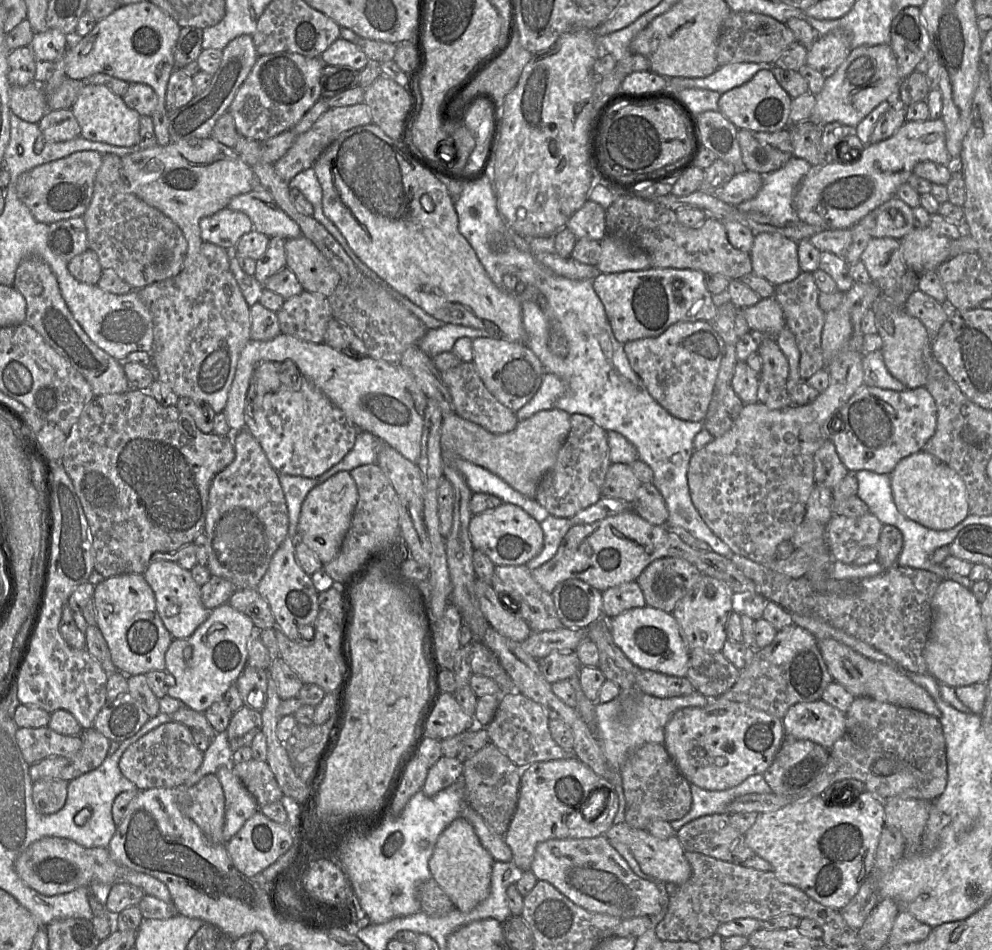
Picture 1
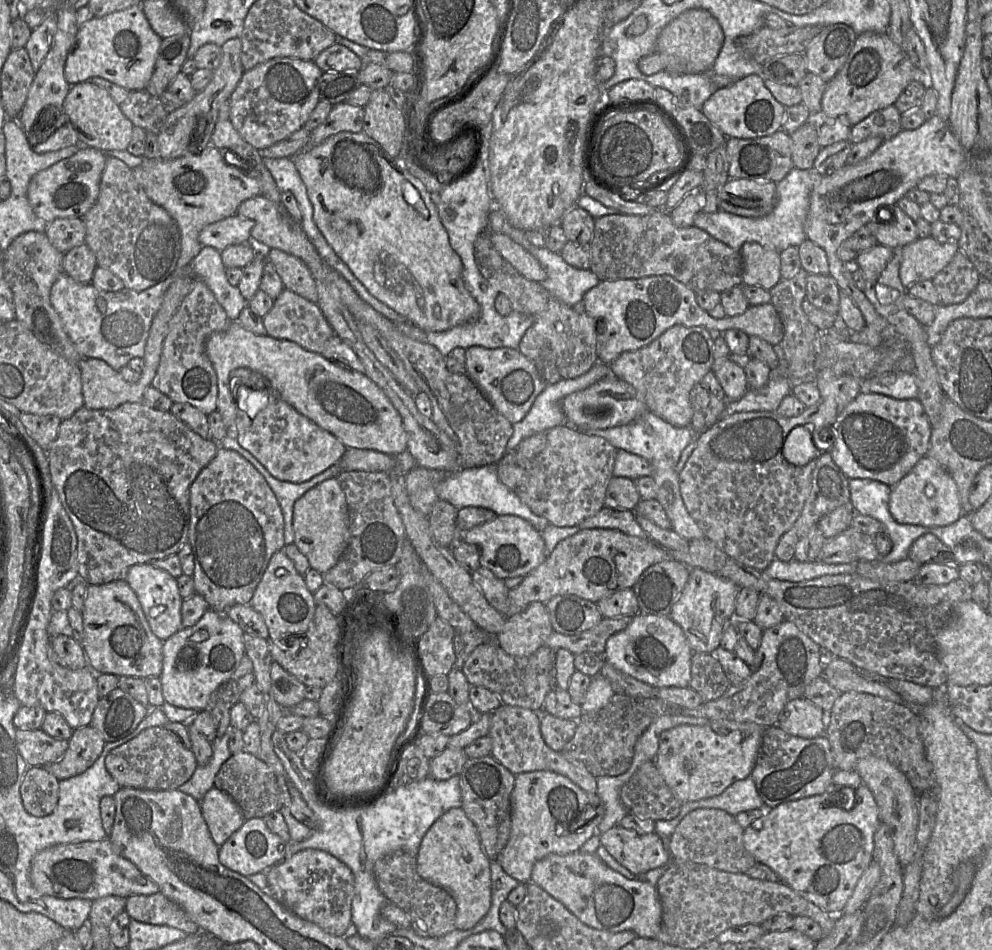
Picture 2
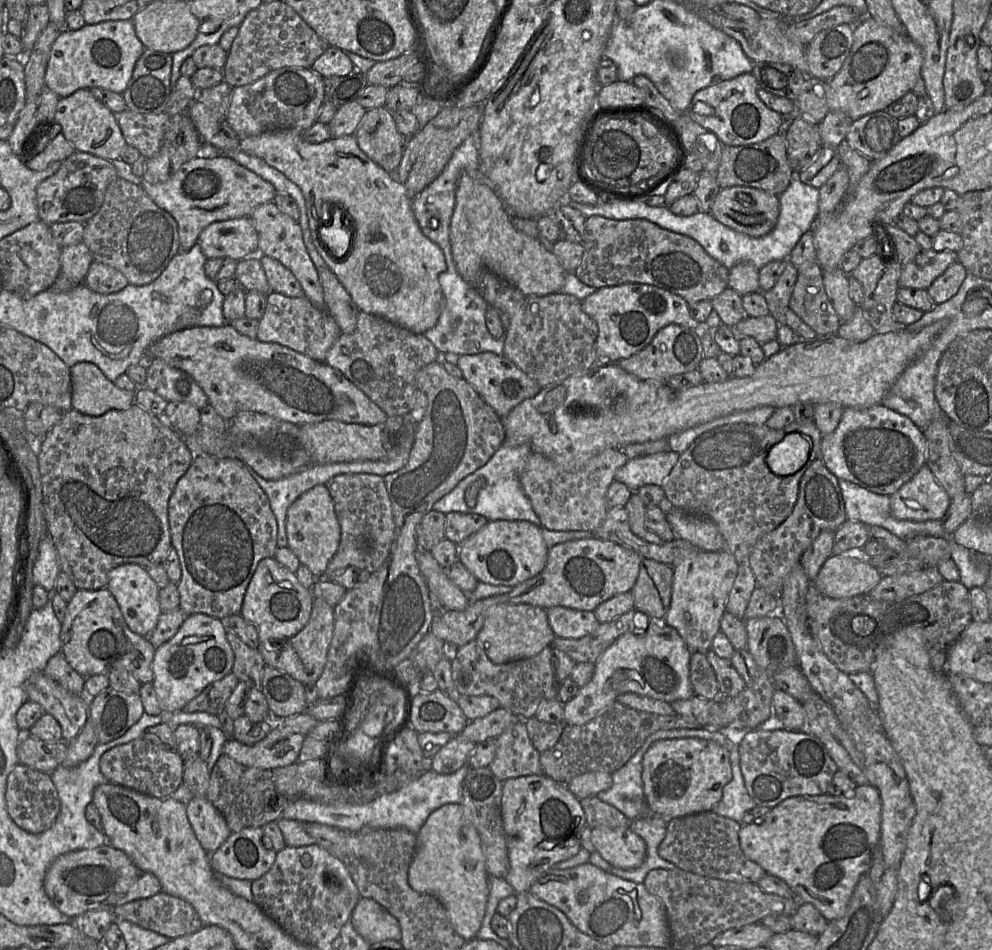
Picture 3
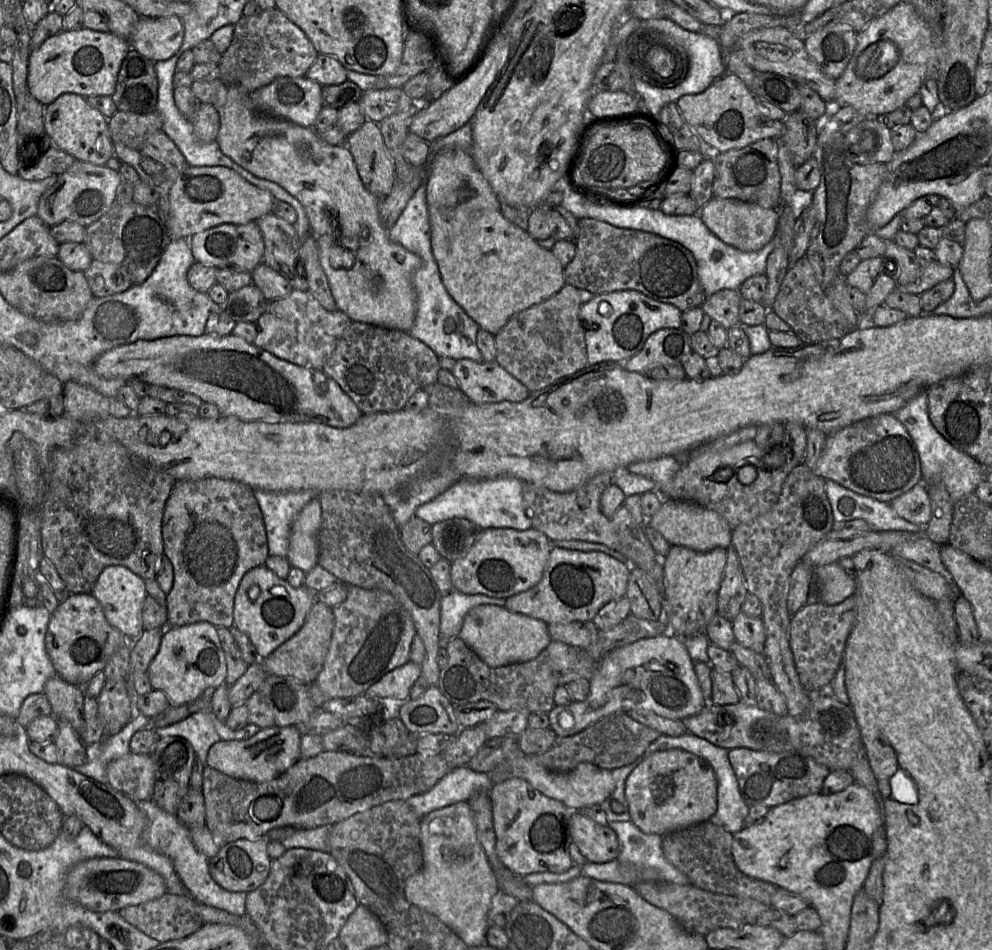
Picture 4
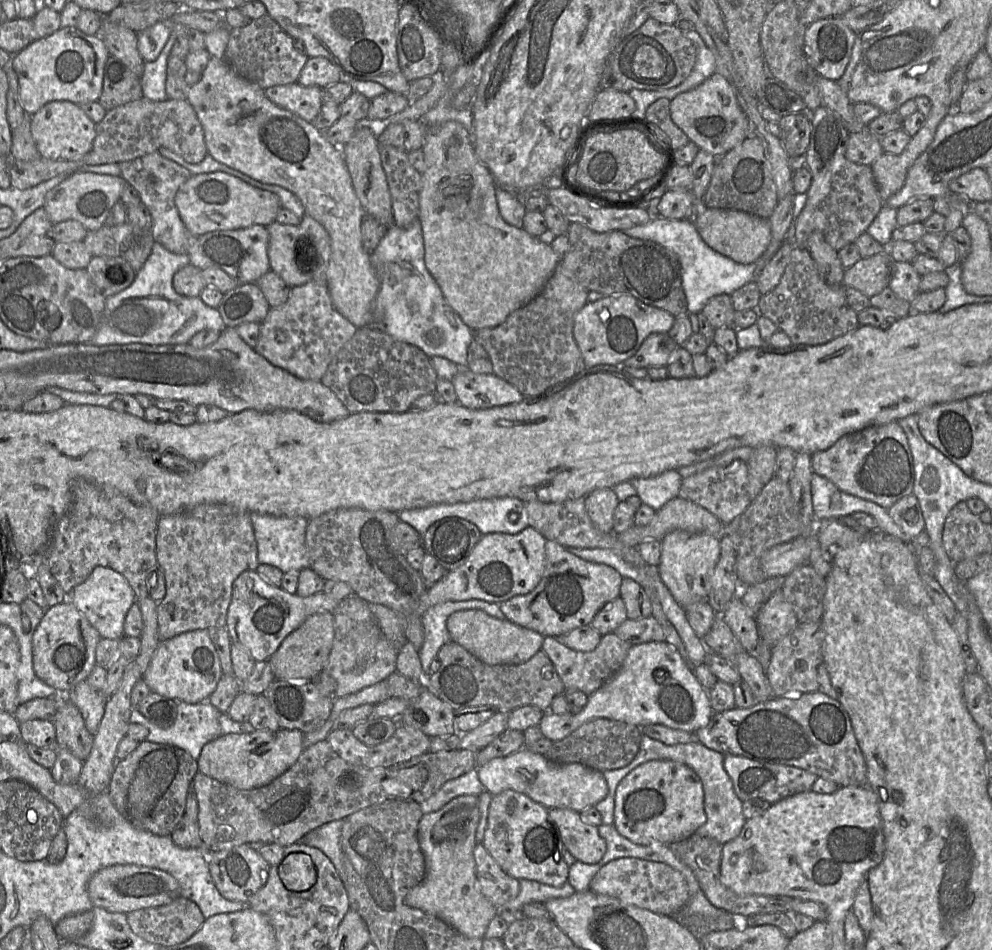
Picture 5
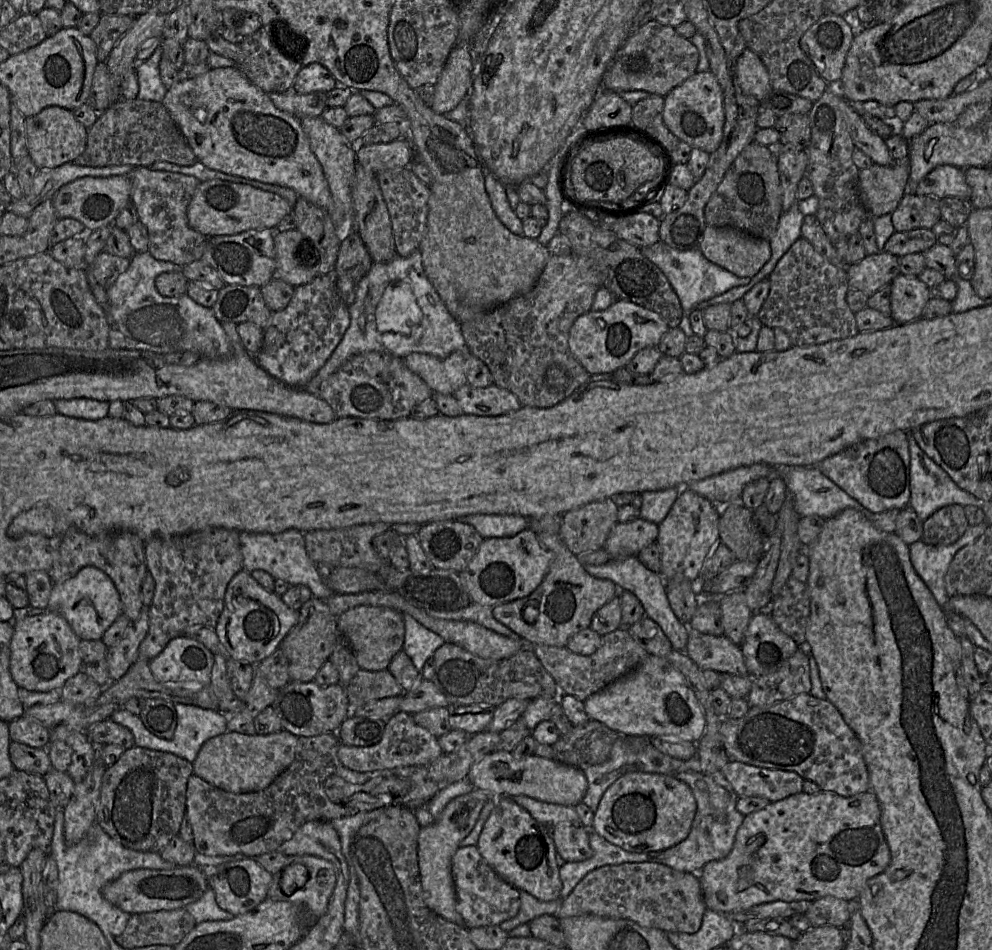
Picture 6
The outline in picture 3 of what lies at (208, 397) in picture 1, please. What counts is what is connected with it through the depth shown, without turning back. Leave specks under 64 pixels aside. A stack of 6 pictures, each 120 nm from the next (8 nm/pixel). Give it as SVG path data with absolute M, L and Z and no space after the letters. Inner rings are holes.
M159 358L149 362L145 387L168 402L187 402L199 410L209 404L207 395L192 376Z

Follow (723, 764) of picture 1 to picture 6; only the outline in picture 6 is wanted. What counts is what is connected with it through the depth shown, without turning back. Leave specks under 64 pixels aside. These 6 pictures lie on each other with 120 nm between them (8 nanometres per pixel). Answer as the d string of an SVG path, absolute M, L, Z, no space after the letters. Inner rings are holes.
M628 772L606 789L596 811L593 812L593 823L589 830L594 830L611 844L628 852L661 851L680 843L687 837L695 812L695 799L691 789L684 782L664 774Z

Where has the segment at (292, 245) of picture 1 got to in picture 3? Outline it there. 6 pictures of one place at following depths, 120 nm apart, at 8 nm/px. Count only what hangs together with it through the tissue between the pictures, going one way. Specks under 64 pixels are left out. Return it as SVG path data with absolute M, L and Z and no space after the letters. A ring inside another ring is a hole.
M262 256L260 261L271 292L281 293L288 297L300 297L304 295L300 282L281 262L269 256Z

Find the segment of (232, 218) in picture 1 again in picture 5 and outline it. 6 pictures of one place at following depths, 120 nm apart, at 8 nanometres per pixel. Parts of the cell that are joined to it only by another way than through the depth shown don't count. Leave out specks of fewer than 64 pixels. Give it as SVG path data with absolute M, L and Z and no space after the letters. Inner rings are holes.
M254 224L247 228L208 232L193 239L193 244L188 252L189 264L201 270L217 267L239 283L255 283L270 270L268 243L268 229L260 224Z

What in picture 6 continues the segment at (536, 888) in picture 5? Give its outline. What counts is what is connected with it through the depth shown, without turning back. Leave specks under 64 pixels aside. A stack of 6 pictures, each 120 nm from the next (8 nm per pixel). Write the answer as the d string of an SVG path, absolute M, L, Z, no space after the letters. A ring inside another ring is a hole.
M519 890L520 906L517 914L499 924L500 928L509 932L521 924L528 924L532 919L548 914L556 917L556 911L561 905L562 899L558 898L552 901L540 901L529 893Z

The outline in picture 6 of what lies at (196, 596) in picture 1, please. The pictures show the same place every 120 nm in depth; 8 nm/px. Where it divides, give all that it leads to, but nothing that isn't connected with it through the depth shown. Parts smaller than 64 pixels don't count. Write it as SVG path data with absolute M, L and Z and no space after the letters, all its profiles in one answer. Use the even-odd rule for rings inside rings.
M85 566L69 579L53 583L46 610L64 617L80 640L99 640L121 614L119 593L102 570Z

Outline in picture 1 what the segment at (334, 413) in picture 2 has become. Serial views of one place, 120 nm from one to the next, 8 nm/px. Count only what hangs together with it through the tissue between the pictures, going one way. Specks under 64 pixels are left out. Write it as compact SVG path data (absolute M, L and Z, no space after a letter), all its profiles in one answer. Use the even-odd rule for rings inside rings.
M280 333L271 340L250 340L238 359L228 399L223 410L229 427L239 431L245 427L246 396L256 364L292 361L327 398L354 423L359 431L374 435L417 464L421 454L424 410L427 398L413 376L397 362L370 356L352 358L327 344L311 343Z

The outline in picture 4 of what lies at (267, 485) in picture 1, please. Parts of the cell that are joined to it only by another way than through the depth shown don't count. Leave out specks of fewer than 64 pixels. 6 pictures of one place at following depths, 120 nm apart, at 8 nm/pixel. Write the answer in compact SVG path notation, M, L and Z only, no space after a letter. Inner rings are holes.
M215 477L195 481L177 481L165 505L162 519L162 538L163 553L171 561L174 575L172 588L165 598L168 626L182 626L206 621L215 627L230 628L233 625L234 597L242 577L250 569L263 565L269 556L264 519L255 496L255 491L238 481Z

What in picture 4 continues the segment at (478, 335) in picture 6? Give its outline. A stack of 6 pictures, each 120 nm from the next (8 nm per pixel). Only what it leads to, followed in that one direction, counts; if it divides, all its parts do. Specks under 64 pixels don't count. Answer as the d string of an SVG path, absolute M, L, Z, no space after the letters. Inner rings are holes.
M565 284L549 299L531 306L511 317L501 331L495 335L495 361L509 374L520 381L530 392L540 390L563 377L587 366L585 328L579 319L582 303L578 289Z

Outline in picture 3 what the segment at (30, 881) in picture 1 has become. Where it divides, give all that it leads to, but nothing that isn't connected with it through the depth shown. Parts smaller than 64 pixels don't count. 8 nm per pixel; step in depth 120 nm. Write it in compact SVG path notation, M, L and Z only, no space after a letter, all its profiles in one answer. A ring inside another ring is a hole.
M109 843L94 849L78 850L57 857L47 869L44 890L63 914L75 918L87 911L115 908L161 892L158 878L138 868L122 851Z

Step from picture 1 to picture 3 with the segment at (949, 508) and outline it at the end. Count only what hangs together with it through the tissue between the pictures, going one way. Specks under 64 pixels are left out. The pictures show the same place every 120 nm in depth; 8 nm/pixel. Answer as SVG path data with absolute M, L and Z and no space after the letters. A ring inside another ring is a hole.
M927 465L890 496L892 516L897 520L942 520L951 499Z

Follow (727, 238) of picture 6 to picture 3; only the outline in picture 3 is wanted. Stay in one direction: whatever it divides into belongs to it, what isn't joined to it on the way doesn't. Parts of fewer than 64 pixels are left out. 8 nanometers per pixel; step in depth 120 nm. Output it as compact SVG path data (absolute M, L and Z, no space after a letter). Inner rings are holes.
M746 186L723 188L716 196L709 212L716 220L735 231L760 237L769 233L777 223L779 196Z

